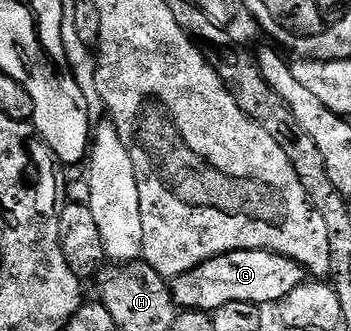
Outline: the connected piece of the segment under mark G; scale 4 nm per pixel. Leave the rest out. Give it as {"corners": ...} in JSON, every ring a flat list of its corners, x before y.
{"corners":[[227,251,225,255,214,255,194,269,182,273,178,278,171,280,170,286,172,299,177,308,210,313,214,309,218,309,218,305,226,305,229,301,246,301,257,305,262,303,279,304,280,300,286,297,286,293,290,293,304,282,306,282,304,268,284,255,273,251]]}

